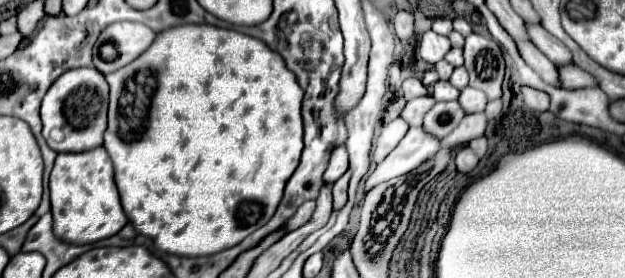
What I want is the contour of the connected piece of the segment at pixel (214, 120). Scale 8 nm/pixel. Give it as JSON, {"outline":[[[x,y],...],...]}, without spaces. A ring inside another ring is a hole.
{"outline":[[[204,23],[176,25],[156,33],[156,39],[142,53],[140,59],[134,59],[126,67],[108,73],[106,81],[110,85],[110,109],[108,109],[108,129],[104,133],[104,149],[110,151],[110,159],[114,163],[114,173],[116,173],[116,187],[122,193],[120,195],[122,207],[126,217],[134,225],[136,233],[150,237],[154,245],[164,253],[180,257],[200,257],[200,255],[214,255],[238,245],[244,237],[248,237],[250,233],[254,233],[256,229],[260,229],[270,221],[282,199],[286,181],[292,177],[292,173],[300,163],[300,153],[304,147],[302,115],[300,115],[304,91],[298,85],[294,73],[286,67],[280,53],[272,51],[260,39],[238,33],[234,29],[218,29],[214,25],[204,25]]]}

